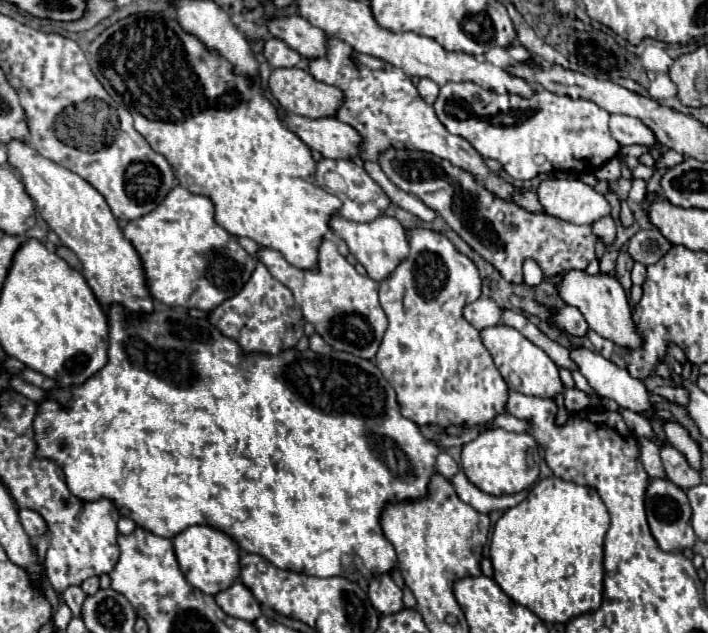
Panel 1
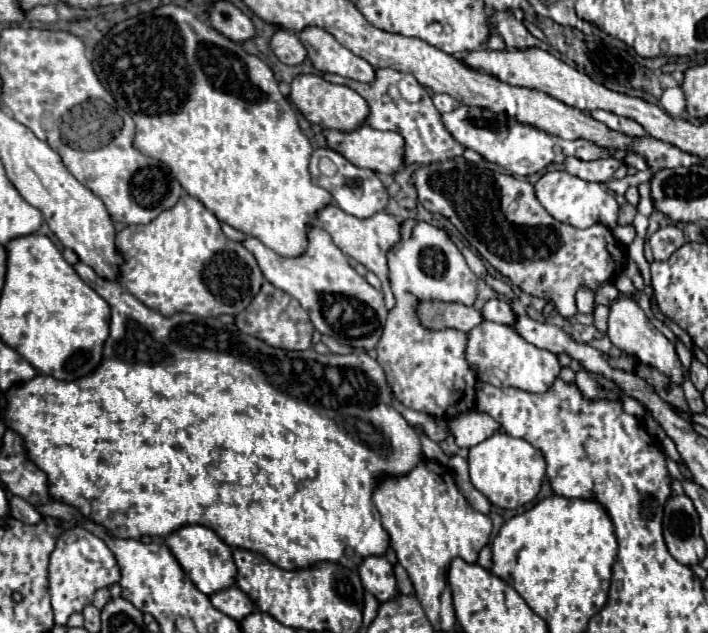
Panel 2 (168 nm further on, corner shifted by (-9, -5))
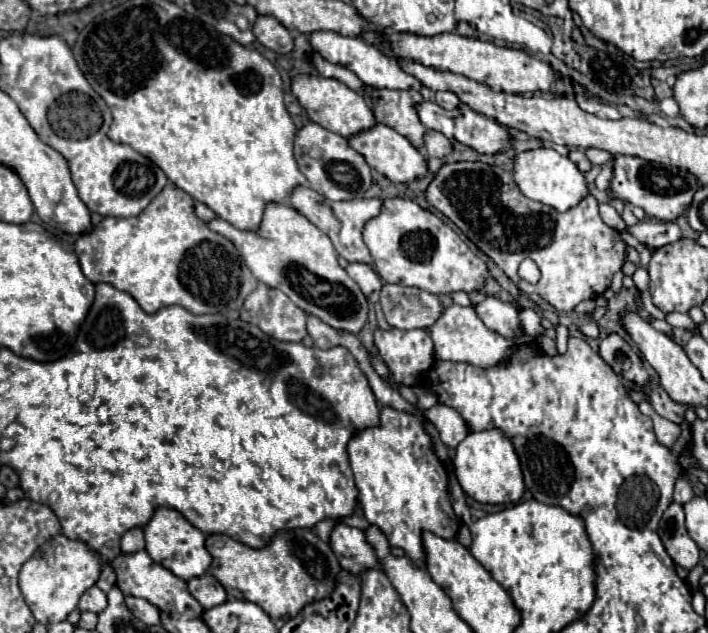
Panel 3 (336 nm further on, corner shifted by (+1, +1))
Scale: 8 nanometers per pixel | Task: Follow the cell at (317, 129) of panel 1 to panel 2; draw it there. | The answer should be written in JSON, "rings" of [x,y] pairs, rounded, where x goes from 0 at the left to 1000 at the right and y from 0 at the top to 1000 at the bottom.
{"rings":[[[508,199],[508,202],[494,205],[494,209],[458,202],[455,212],[458,212],[460,224],[463,224],[463,234],[480,240],[500,262],[520,265],[520,269],[534,269],[540,275],[556,275],[556,272],[568,269],[568,215],[565,212],[528,205],[523,199]]]}

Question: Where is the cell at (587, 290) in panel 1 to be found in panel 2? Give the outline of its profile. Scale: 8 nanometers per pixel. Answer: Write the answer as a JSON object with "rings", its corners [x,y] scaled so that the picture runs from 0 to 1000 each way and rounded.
{"rings":[[[873,468],[864,480],[862,480],[862,499],[859,499],[859,534],[864,537],[864,543],[876,553],[881,553],[890,562],[898,562],[901,569],[907,569],[910,575],[927,581],[929,588],[946,594],[955,607],[963,607],[966,591],[963,591],[963,578],[960,569],[955,562],[955,553],[949,547],[949,540],[918,509],[918,502],[910,496],[910,490],[890,471],[890,468]]]}

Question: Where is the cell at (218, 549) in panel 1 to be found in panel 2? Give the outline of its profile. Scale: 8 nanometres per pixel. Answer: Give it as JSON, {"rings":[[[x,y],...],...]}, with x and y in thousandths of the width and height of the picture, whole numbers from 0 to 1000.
{"rings":[[[266,828],[266,831],[257,831],[254,837],[249,837],[246,844],[240,844],[234,850],[234,859],[240,863],[243,875],[249,878],[251,891],[257,894],[263,910],[274,919],[274,926],[282,935],[299,942],[311,932],[325,929],[333,919],[333,891],[331,891],[328,866],[316,853],[311,853],[302,837],[282,831],[282,828]]]}

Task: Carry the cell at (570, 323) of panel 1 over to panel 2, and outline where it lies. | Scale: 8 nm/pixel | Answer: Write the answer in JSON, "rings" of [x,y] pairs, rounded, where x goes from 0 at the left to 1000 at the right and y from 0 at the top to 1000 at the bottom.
{"rings":[[[856,445],[856,449],[850,449],[850,452],[842,458],[839,480],[842,480],[842,483],[847,483],[847,480],[859,483],[867,471],[873,471],[873,458],[870,458],[870,452],[867,452],[864,445]]]}

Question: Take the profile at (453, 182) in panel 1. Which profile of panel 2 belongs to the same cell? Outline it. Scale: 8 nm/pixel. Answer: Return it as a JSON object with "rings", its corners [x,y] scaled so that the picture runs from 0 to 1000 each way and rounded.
{"rings":[[[610,256],[605,262],[596,262],[585,269],[579,288],[590,300],[590,316],[593,322],[613,338],[624,338],[633,344],[647,367],[664,382],[667,392],[675,395],[675,401],[689,411],[712,439],[718,439],[726,452],[732,452],[737,461],[751,464],[751,468],[777,468],[791,493],[791,499],[805,502],[814,496],[814,477],[811,464],[819,452],[833,452],[842,458],[850,452],[850,445],[867,445],[870,436],[876,433],[881,414],[884,414],[884,392],[870,382],[864,389],[859,382],[859,360],[845,354],[833,360],[811,360],[802,354],[794,354],[782,348],[771,329],[760,319],[754,306],[754,294],[746,284],[734,284],[718,275],[703,275],[692,265],[672,262],[664,256]]]}

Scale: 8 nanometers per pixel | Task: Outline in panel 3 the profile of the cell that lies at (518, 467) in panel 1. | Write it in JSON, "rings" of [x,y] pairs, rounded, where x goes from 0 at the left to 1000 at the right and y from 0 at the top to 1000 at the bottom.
{"rings":[[[698,679],[661,682],[661,689],[644,705],[641,742],[653,774],[681,796],[726,796],[740,780],[740,758],[732,720],[723,698]]]}

